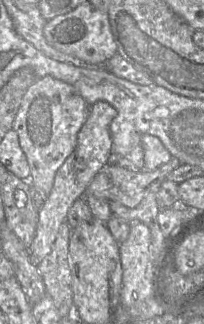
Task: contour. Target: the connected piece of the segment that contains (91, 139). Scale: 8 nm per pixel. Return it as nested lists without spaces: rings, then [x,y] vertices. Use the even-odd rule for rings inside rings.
[[[97,101],[89,107],[88,116],[78,132],[75,148],[57,170],[51,192],[38,211],[35,235],[28,248],[36,264],[51,252],[60,226],[66,221],[72,204],[85,195],[93,177],[110,162],[112,139],[109,126],[116,115],[115,108],[105,101]]]

